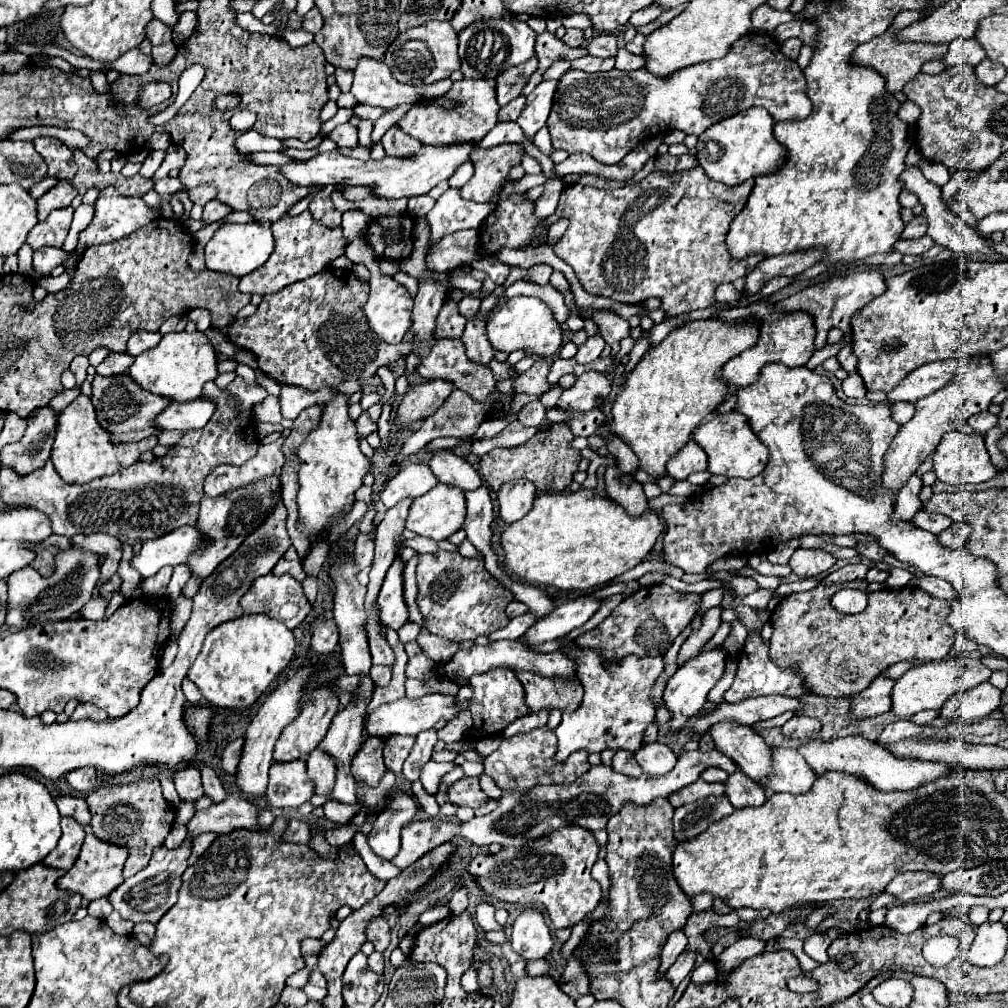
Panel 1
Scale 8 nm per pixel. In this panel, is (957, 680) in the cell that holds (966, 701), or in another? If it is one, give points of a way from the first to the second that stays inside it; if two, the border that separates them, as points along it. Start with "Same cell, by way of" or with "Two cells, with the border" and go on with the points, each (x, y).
Two cells, with the border (938, 711), (955, 694), (969, 691), (971, 688), (976, 688), (979, 684), (989, 681)

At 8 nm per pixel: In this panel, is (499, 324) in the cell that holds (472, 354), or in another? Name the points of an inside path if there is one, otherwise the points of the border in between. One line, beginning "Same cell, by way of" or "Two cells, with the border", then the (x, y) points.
Two cells, with the border (486, 318), (486, 337), (489, 339), (489, 342), (491, 343), (491, 346), (494, 348), (494, 350)

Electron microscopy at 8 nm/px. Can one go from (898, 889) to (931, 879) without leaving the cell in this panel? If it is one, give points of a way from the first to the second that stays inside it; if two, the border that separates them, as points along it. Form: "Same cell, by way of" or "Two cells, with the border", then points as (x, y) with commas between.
Same cell, by way of (915, 888)

